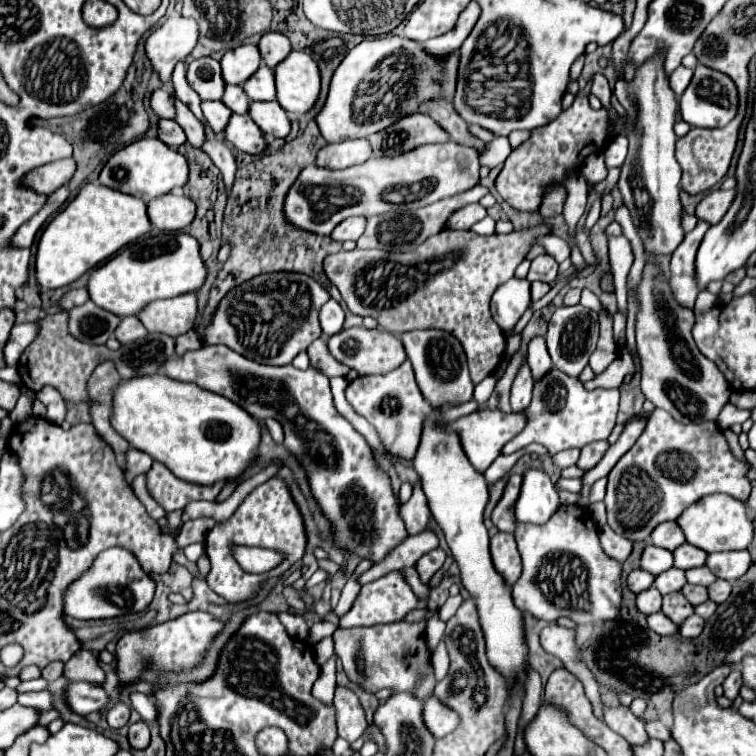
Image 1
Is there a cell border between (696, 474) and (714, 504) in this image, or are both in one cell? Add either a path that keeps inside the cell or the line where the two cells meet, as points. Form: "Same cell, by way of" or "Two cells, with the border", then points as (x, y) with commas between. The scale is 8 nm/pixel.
Two cells, with the border (676, 521), (689, 505), (696, 503), (705, 495), (722, 493), (731, 495), (731, 497), (745, 503)

